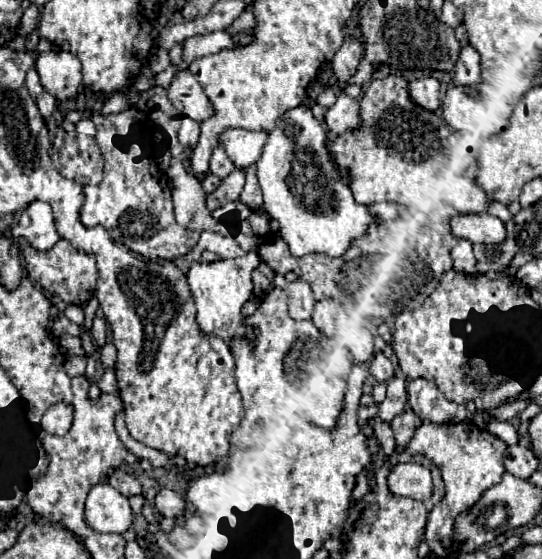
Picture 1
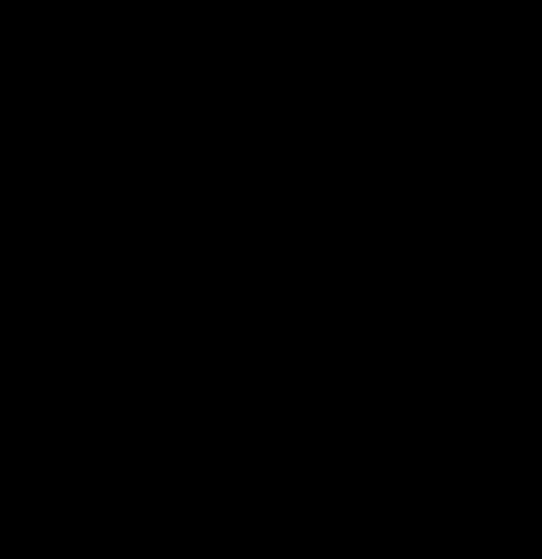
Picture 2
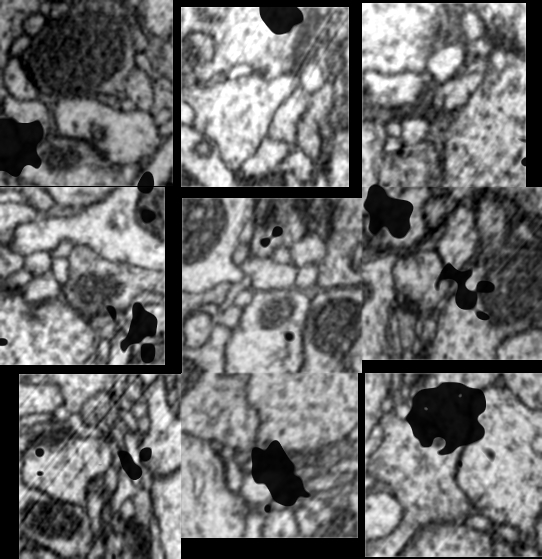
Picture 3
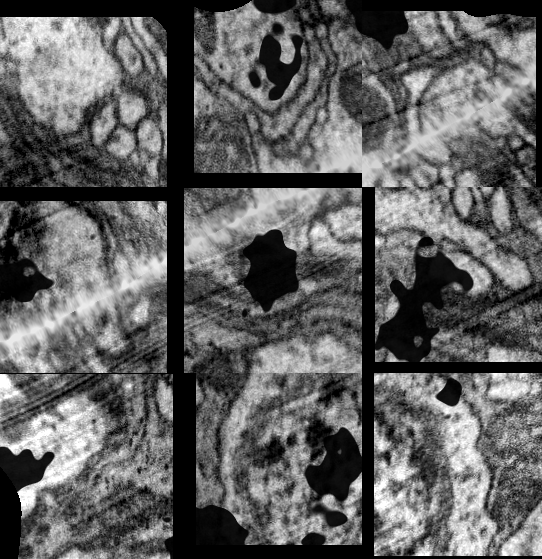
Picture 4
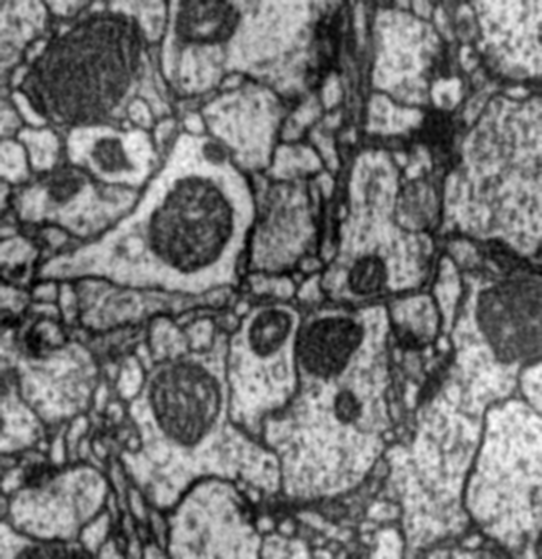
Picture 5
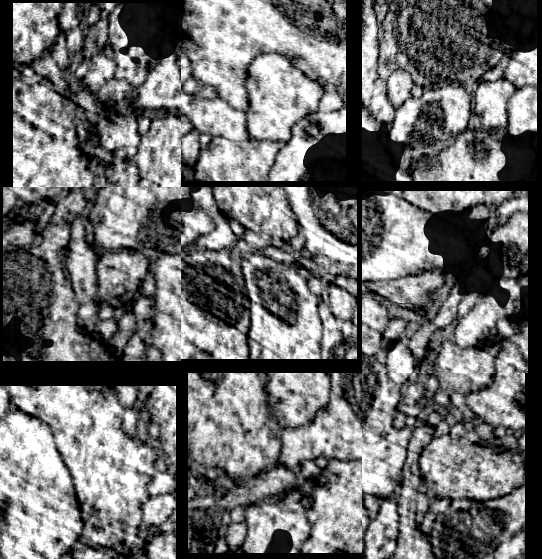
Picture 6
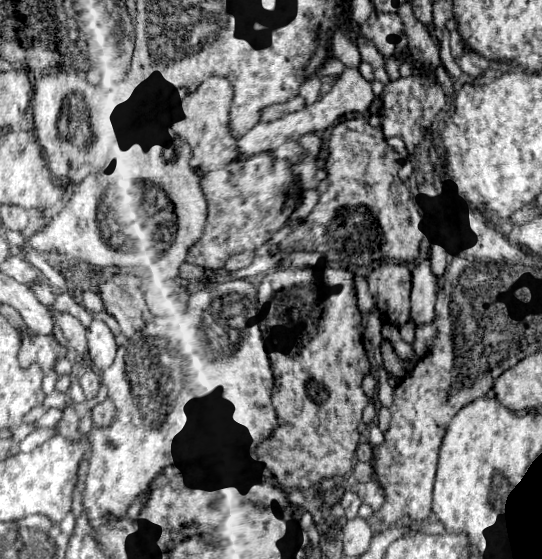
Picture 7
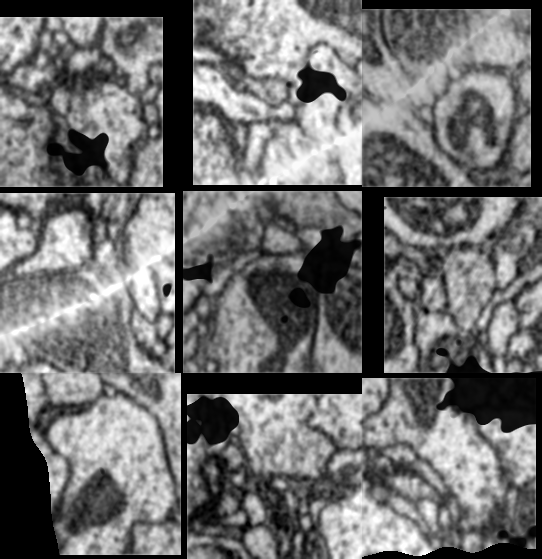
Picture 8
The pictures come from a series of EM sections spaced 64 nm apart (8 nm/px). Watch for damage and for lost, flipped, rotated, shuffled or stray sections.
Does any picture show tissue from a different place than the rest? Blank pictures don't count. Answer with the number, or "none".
4

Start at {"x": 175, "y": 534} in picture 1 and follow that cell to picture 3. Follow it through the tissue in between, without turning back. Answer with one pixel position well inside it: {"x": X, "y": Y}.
{"x": 278, "y": 527}

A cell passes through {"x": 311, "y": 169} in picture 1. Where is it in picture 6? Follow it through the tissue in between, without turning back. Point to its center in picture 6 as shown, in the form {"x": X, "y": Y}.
{"x": 382, "y": 239}

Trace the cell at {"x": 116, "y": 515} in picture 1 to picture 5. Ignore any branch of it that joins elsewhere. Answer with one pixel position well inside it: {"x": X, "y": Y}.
{"x": 385, "y": 551}

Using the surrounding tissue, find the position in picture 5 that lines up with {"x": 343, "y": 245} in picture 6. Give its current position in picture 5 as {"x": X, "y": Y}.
{"x": 197, "y": 274}

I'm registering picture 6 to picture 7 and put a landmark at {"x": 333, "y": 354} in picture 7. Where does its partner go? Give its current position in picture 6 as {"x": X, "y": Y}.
{"x": 181, "y": 326}

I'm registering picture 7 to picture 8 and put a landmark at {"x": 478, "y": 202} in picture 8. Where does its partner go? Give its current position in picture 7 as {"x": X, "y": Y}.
{"x": 97, "y": 227}

